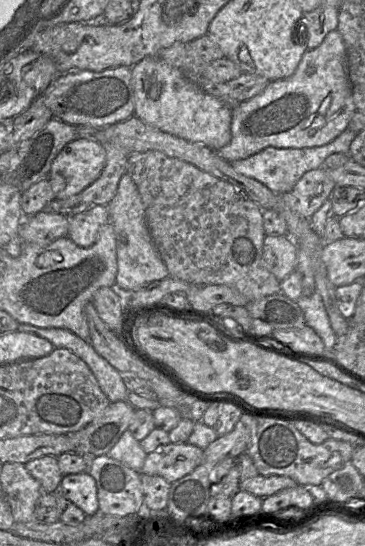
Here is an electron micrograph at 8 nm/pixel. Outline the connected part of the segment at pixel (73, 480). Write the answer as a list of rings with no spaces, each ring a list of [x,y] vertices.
[[[86,471],[63,475],[59,492],[79,507],[86,516],[99,510],[95,479]]]

